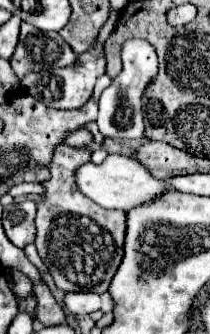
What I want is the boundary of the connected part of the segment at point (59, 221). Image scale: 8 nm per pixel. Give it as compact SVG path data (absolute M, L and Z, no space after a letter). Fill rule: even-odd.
M59 144L51 162L51 180L47 180L45 200L37 208L35 246L49 268L55 286L63 292L107 292L123 260L127 214L103 210L89 200L75 182L79 166L91 160L91 148L71 148Z

